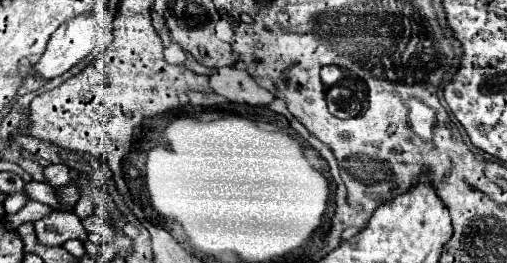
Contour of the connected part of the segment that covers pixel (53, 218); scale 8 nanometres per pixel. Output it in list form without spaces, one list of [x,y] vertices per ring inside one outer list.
[[[54,211],[38,221],[34,221],[36,235],[40,235],[42,245],[64,245],[68,239],[88,241],[88,233],[82,221],[72,211]]]

